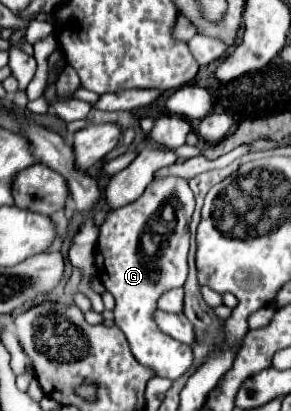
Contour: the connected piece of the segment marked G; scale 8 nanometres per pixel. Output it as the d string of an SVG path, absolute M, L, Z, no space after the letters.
M162 178L154 180L148 188L146 194L142 194L136 202L130 202L128 206L122 206L120 210L114 210L106 222L100 226L100 238L98 238L98 254L96 254L96 272L100 282L104 284L106 290L112 292L116 300L114 308L114 322L116 326L124 332L130 350L134 358L150 368L154 376L170 378L176 380L182 374L186 374L192 366L194 354L192 348L174 340L172 336L166 336L156 320L156 302L162 294L166 294L172 288L180 288L186 282L188 276L188 240L190 240L190 220L194 212L194 194L188 188L188 182L182 178Z

